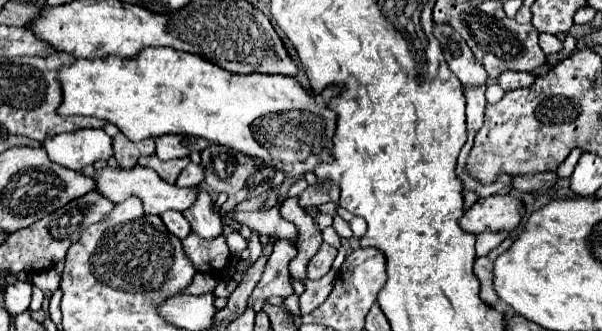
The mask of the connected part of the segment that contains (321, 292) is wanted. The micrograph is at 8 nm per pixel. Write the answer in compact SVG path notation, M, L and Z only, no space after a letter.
M328 271L328 275L324 275L318 281L304 279L306 289L300 295L300 315L306 315L306 313L314 311L318 305L322 305L326 301L326 297L332 291L332 281L334 281L334 271Z

